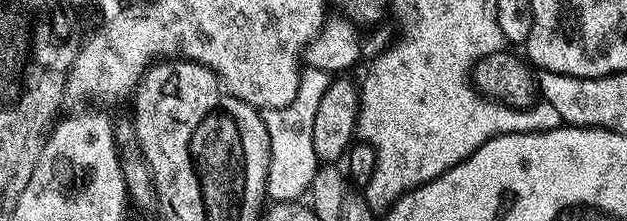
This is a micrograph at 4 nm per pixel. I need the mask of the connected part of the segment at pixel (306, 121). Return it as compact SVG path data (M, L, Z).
M306 68L298 77L298 89L292 102L283 108L268 108L261 113L261 120L270 139L270 165L266 179L266 194L274 202L298 202L309 193L312 178L319 170L320 161L312 148L312 122L320 98L332 81L331 73Z

